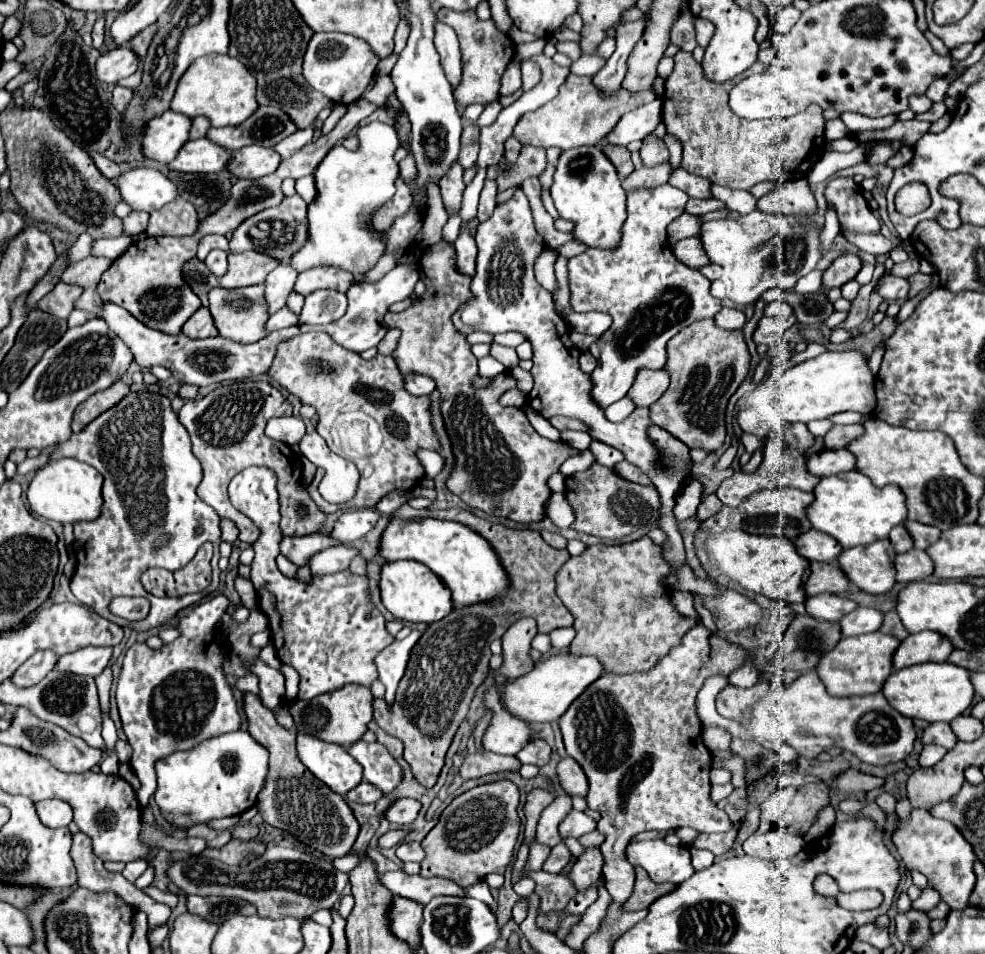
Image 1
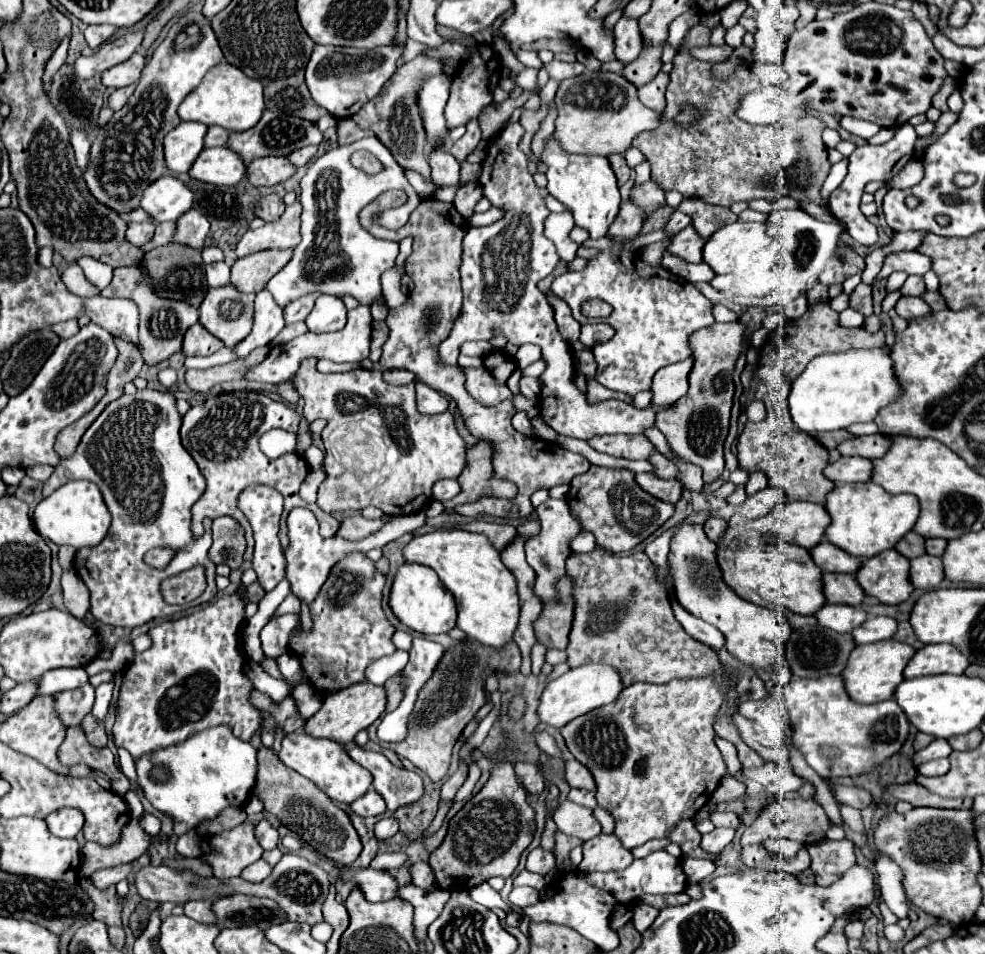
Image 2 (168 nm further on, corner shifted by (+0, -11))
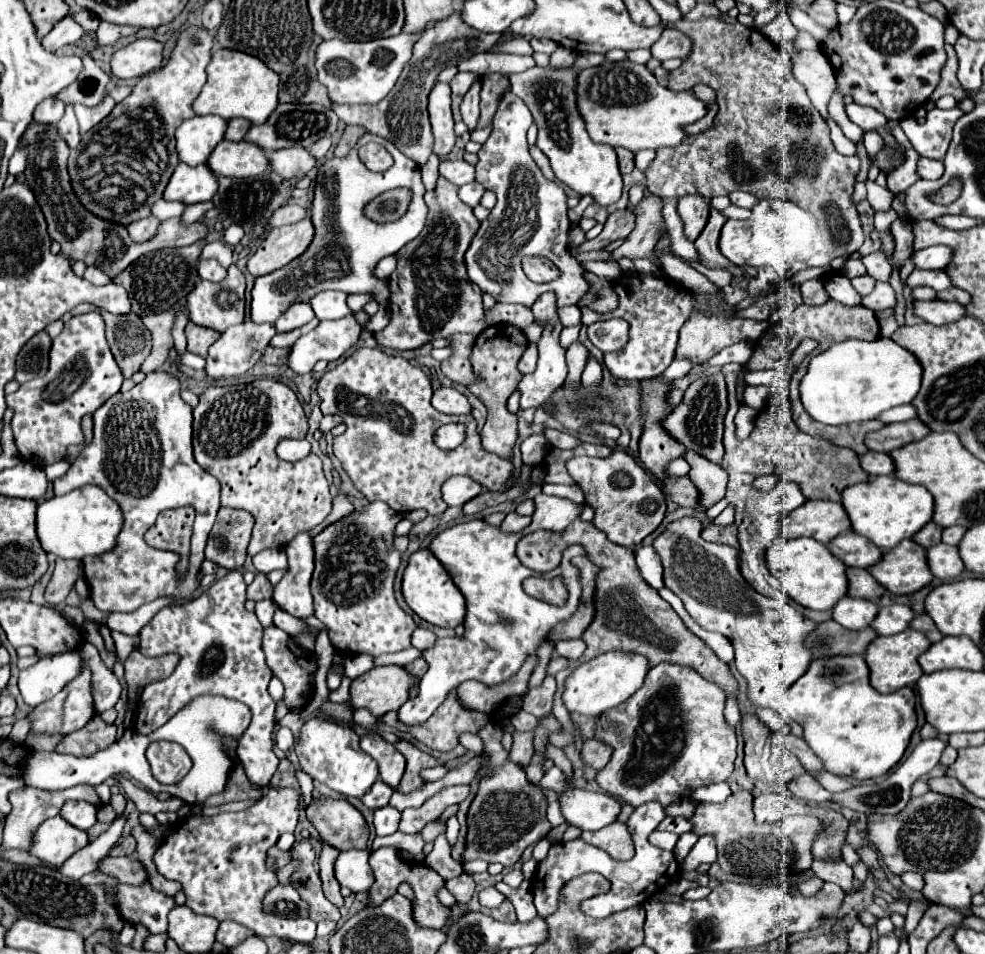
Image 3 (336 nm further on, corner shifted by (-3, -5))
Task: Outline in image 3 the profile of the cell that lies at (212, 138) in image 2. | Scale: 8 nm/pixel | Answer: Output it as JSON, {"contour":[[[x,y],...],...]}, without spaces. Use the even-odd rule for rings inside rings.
{"contour":[[[230,119],[228,125],[226,125],[226,137],[224,139],[242,141],[248,127],[250,127],[250,121],[246,121],[246,119]]]}

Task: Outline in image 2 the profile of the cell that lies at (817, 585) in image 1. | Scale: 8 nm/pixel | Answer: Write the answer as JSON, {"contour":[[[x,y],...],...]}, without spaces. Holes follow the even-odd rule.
{"contour":[[[825,573],[825,597],[827,603],[847,603],[847,605],[861,605],[865,591],[855,581],[855,575],[851,573]]]}

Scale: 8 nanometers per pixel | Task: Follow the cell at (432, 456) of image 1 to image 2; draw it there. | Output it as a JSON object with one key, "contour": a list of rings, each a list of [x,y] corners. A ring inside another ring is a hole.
{"contour":[[[441,479],[433,487],[435,501],[449,501],[449,499],[453,499],[459,493],[461,493],[461,485],[457,481],[453,481],[453,479]]]}

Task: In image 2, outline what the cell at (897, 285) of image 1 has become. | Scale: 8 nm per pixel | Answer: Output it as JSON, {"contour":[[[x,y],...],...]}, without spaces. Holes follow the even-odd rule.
{"contour":[[[901,297],[895,305],[895,311],[899,313],[899,317],[911,321],[917,317],[925,317],[931,313],[931,307],[921,299],[921,297]]]}

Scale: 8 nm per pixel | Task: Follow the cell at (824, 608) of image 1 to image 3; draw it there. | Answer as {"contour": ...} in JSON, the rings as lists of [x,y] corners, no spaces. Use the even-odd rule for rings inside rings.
{"contour":[[[842,597],[834,609],[832,619],[838,621],[846,629],[864,629],[872,623],[872,619],[878,613],[878,605],[866,599],[854,599],[854,597]]]}

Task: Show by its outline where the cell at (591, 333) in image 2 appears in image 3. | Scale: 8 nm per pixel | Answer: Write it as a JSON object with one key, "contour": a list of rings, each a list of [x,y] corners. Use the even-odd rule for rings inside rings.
{"contour":[[[608,319],[588,325],[588,339],[600,351],[618,351],[628,341],[628,323],[624,319]]]}

